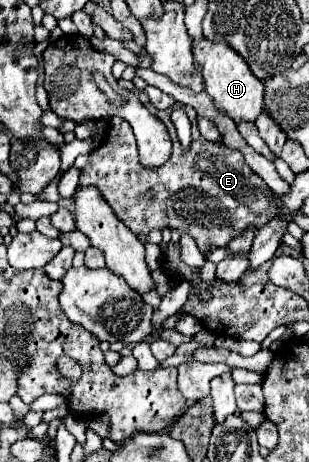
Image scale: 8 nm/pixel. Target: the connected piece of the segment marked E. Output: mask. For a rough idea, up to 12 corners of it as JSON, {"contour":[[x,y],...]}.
{"contour":[[197,111],[183,153],[143,167],[111,117],[81,171],[137,237],[177,229],[201,253],[277,215],[273,191],[235,149],[205,141]]}

